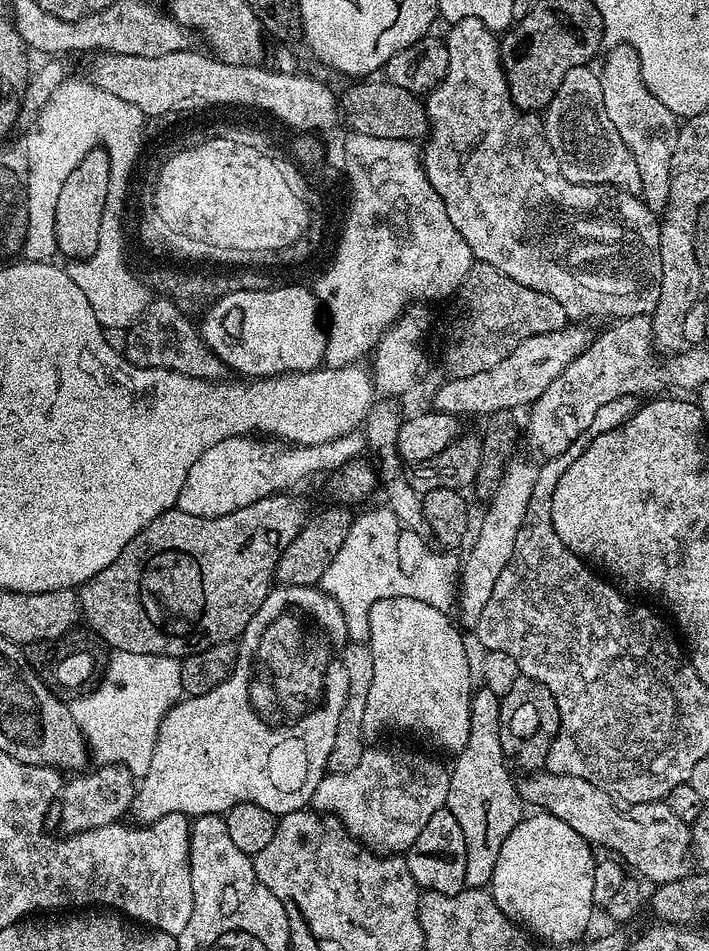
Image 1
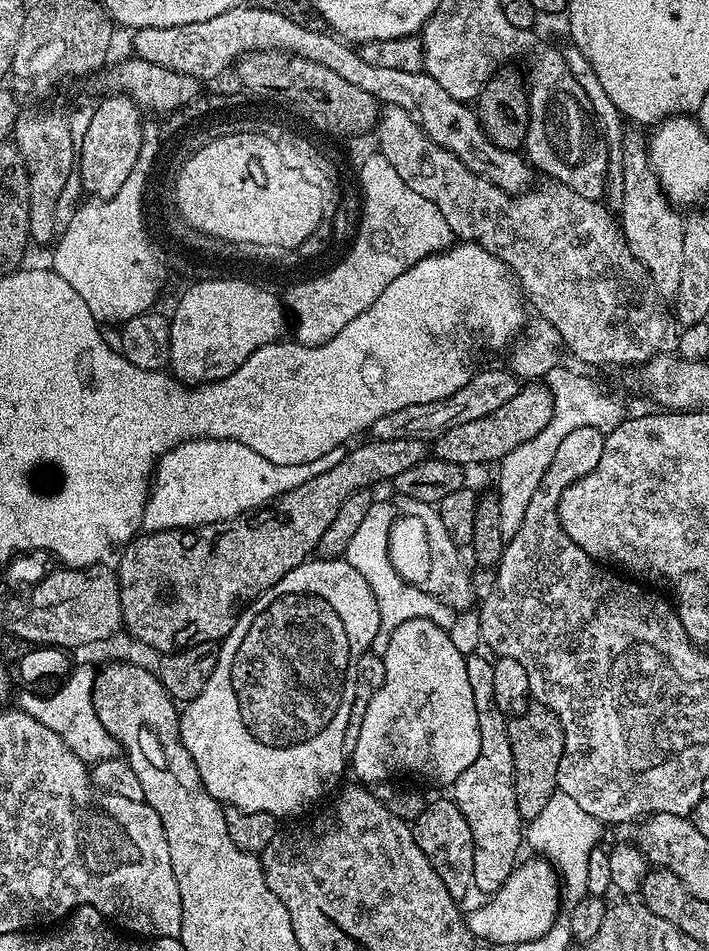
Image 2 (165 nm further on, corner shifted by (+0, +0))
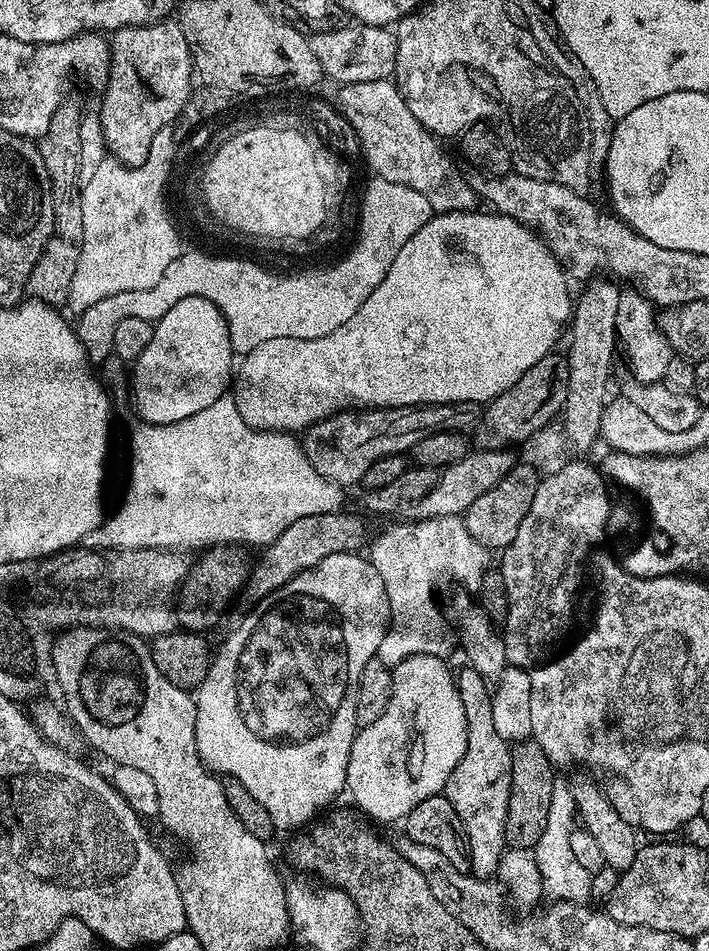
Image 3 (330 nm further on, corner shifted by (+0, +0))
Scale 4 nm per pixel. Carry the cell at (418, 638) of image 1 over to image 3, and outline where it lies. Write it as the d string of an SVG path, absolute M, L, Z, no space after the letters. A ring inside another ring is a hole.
M418 654L417 656L406 658L400 664L397 664L392 669L392 689L390 690L390 703L386 706L386 711L376 721L370 722L370 726L359 729L352 743L350 762L348 763L347 795L352 795L353 802L370 819L377 820L380 824L392 824L395 820L396 823L403 821L404 817L410 814L410 810L414 810L414 806L418 806L418 802L426 802L426 798L441 795L446 782L450 778L450 774L454 774L454 766L458 766L462 754L466 754L466 714L462 711L462 698L458 698L456 677L453 669L448 669L444 663L445 661L441 657Z

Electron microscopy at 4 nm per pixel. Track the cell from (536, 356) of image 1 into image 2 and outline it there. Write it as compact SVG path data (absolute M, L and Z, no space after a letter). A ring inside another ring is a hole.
M481 367L462 386L462 390L454 390L450 398L442 398L438 402L426 402L414 406L402 406L402 410L394 410L394 414L386 414L374 422L370 432L375 439L389 440L390 438L418 438L425 442L435 441L450 426L462 426L462 422L474 422L474 418L486 418L486 414L494 414L498 406L510 402L514 394L522 386L521 381L513 376L507 367L487 368Z

